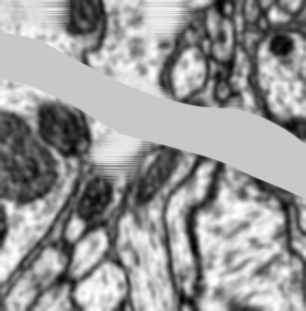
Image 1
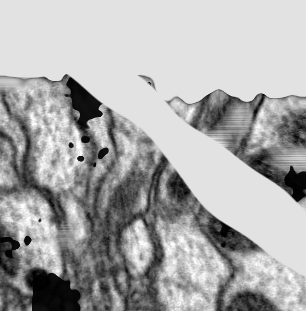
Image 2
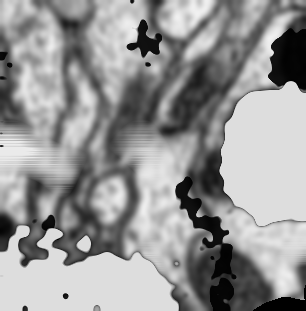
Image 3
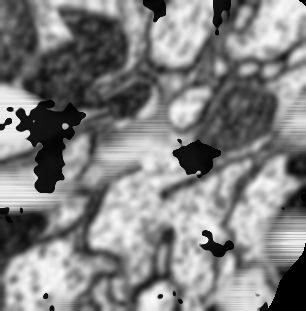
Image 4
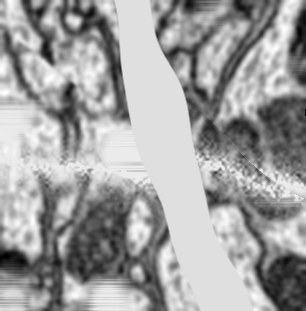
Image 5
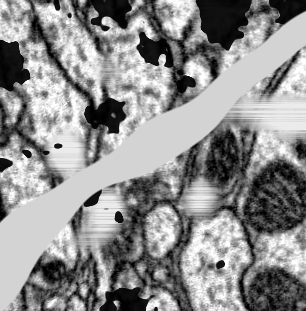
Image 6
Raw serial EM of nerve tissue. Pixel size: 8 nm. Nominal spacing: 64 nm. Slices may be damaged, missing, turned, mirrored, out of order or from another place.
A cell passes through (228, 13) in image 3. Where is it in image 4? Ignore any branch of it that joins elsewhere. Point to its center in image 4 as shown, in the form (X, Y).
(88, 180)

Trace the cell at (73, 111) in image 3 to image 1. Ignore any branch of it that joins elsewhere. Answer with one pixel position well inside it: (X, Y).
(179, 244)

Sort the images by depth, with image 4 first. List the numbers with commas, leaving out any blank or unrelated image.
4, 5, 6, 2, 1, 3

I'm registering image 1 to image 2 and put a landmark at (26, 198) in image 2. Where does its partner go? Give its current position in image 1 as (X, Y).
(293, 120)

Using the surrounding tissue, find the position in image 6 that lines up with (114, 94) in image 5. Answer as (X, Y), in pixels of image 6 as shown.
(169, 86)

